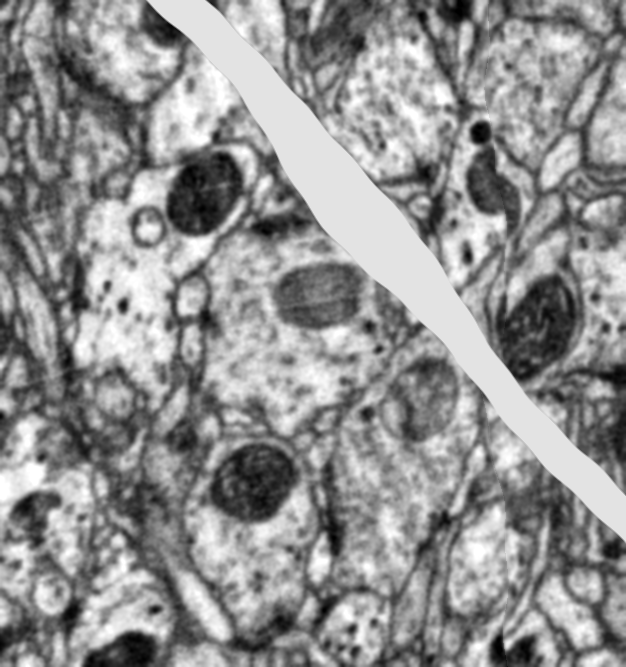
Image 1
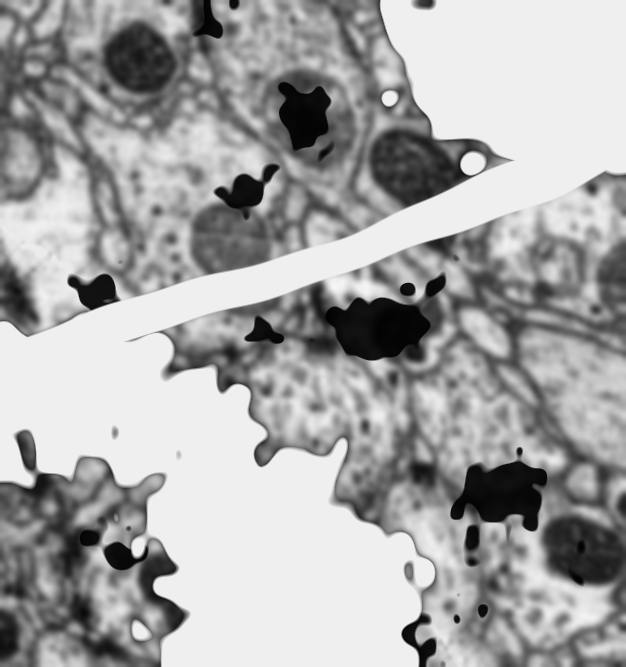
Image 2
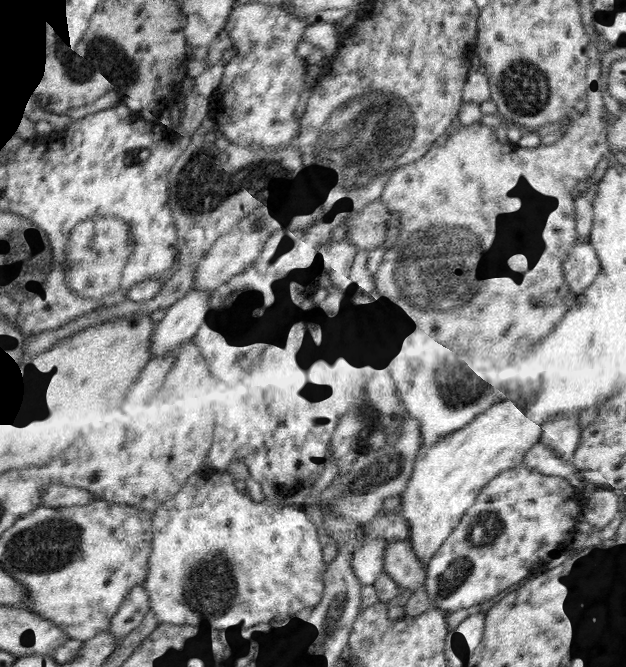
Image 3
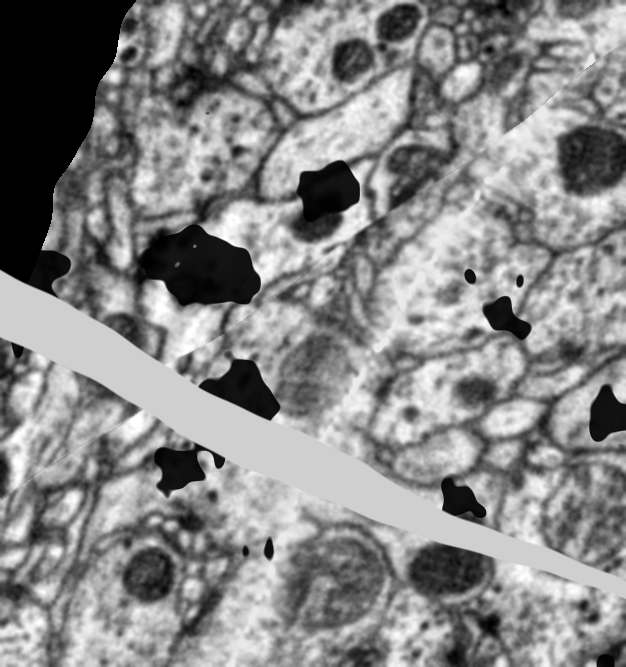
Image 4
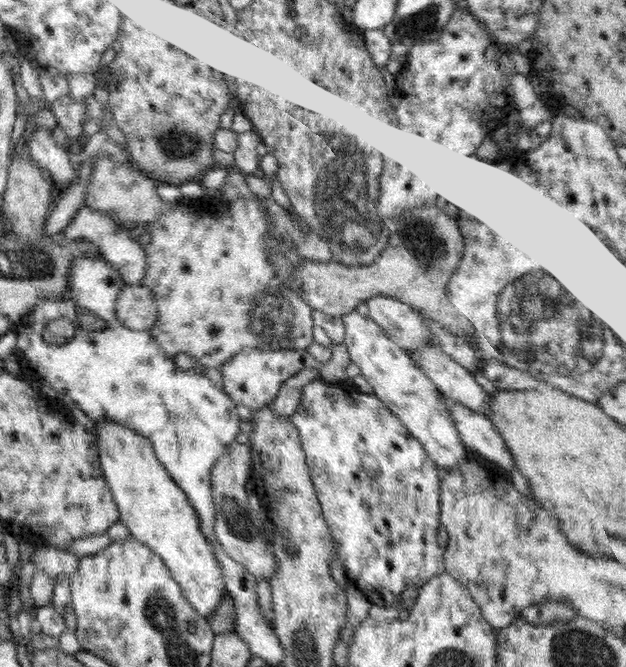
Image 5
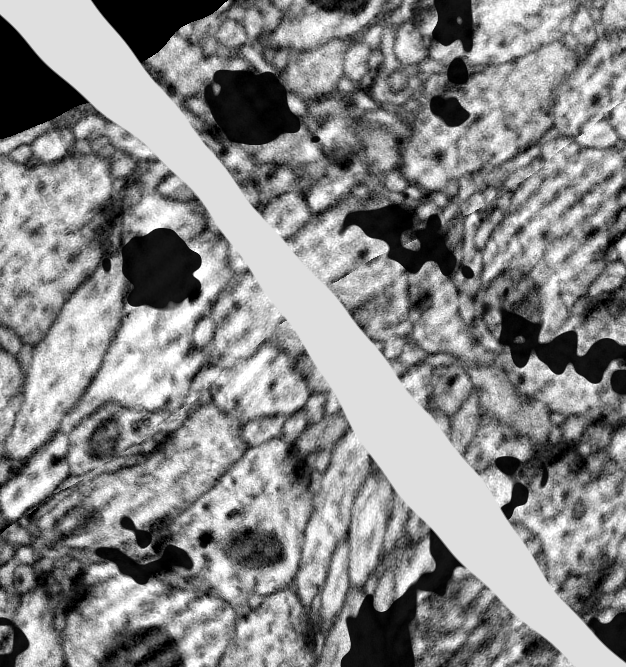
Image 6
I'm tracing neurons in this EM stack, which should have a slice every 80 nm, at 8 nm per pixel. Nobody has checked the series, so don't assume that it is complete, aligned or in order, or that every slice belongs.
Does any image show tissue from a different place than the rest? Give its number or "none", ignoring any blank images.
none

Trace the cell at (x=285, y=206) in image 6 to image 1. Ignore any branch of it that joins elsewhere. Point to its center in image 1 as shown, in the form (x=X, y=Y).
(x=192, y=296)

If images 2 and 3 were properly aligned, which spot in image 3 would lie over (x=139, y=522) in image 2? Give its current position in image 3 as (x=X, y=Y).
(x=507, y=480)

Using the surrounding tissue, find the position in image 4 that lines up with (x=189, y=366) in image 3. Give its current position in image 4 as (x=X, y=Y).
(x=540, y=369)

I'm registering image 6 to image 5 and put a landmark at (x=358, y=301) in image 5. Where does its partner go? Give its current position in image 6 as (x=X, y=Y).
(x=446, y=356)

